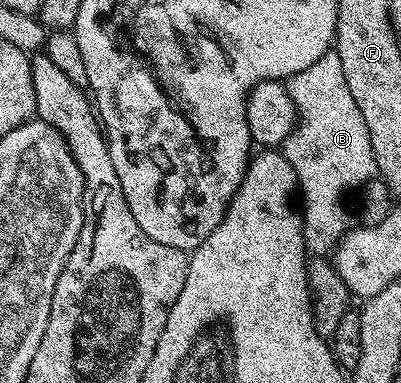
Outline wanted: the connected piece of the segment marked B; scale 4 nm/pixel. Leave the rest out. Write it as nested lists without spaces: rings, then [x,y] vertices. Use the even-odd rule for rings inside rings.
[[[334,50],[326,52],[326,54],[321,58],[317,58],[317,62],[313,62],[313,66],[309,66],[309,70],[301,70],[301,74],[293,74],[287,79],[287,81],[285,81],[285,87],[289,94],[289,98],[293,98],[293,102],[297,109],[297,123],[295,131],[291,132],[287,141],[281,145],[281,151],[283,156],[289,162],[289,166],[293,166],[297,188],[301,193],[301,196],[303,192],[303,208],[301,204],[301,215],[303,217],[303,241],[305,242],[308,253],[310,253],[312,257],[327,258],[334,253],[340,240],[342,240],[349,231],[347,212],[343,209],[343,199],[346,198],[347,192],[352,191],[351,193],[354,193],[376,175],[373,146],[369,142],[369,130],[365,126],[365,118],[361,118],[361,110],[357,110],[357,102],[353,102],[353,94],[349,94],[349,86],[345,86],[345,73],[341,71],[341,58]]]

